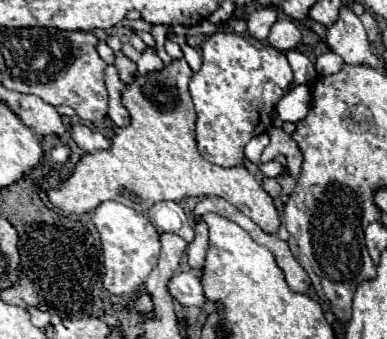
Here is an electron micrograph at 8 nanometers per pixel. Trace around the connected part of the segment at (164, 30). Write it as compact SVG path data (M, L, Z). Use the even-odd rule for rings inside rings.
M154 25L151 30L151 34L153 35L156 42L156 51L157 55L163 59L163 63L165 65L169 65L173 59L165 53L164 44L166 41L166 36L169 33L169 27L164 25Z

